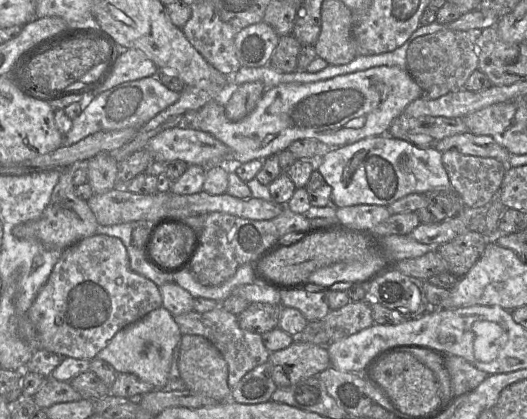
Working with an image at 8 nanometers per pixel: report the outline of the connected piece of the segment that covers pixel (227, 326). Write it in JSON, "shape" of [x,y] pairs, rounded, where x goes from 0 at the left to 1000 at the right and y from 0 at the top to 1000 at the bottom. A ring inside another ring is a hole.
{"shape":[[[419,728],[387,747],[364,740],[330,754],[330,764],[345,800],[380,800],[416,835],[433,871],[433,919],[438,931],[469,888],[510,859],[512,840],[501,826],[495,800],[459,785],[452,771],[452,754],[429,742]]]}

